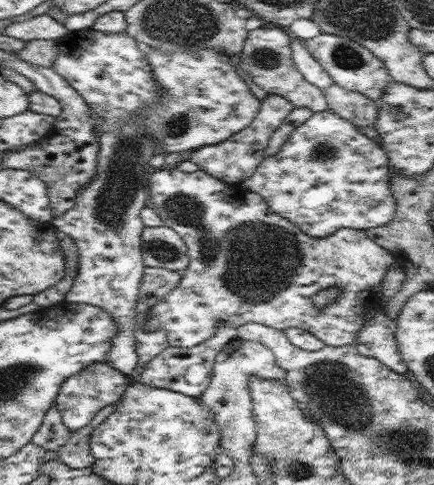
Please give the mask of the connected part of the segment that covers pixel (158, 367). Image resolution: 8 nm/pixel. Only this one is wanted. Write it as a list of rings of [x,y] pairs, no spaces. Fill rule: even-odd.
[[[222,323],[215,333],[215,336],[207,342],[191,348],[179,348],[170,346],[156,355],[143,370],[142,376],[138,379],[149,387],[170,389],[177,393],[184,393],[191,397],[200,398],[207,389],[213,373],[214,363],[217,354],[224,349],[227,343],[237,338],[237,330],[230,323]]]

